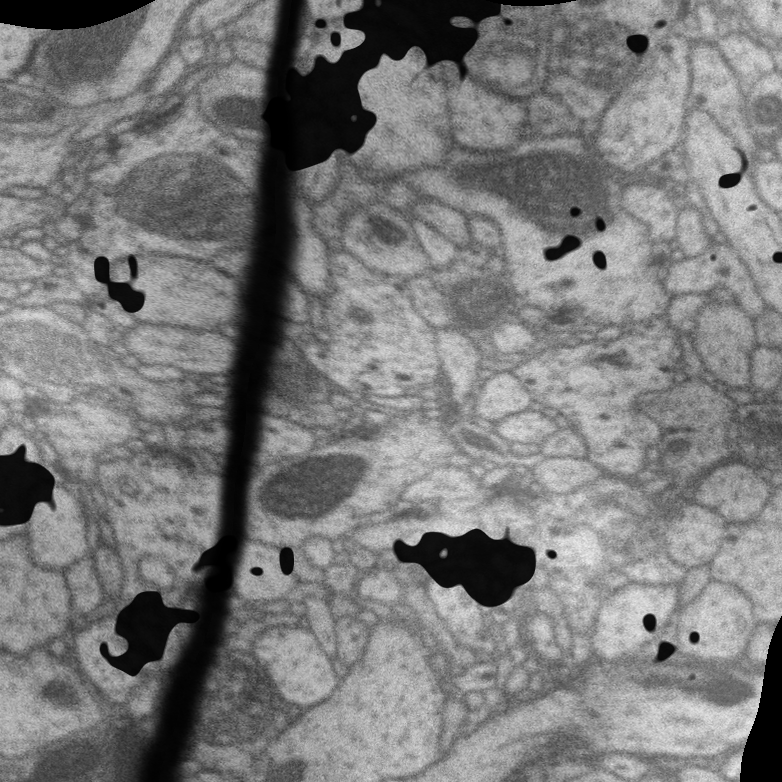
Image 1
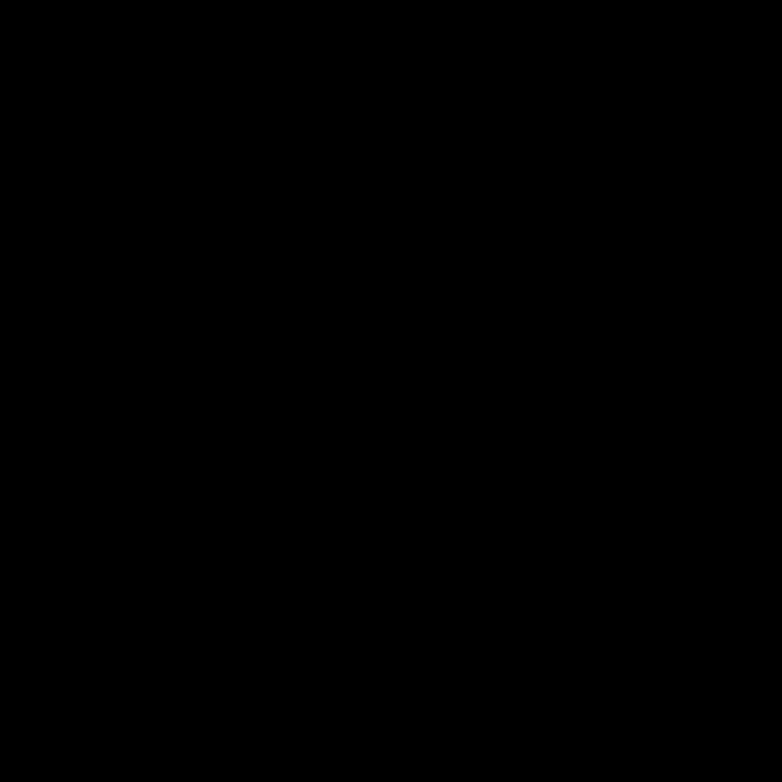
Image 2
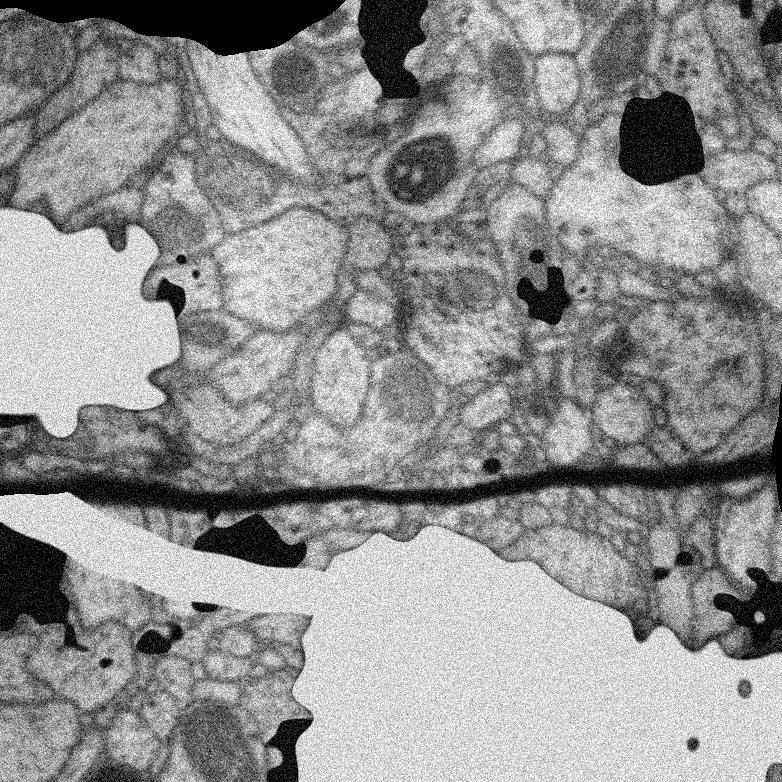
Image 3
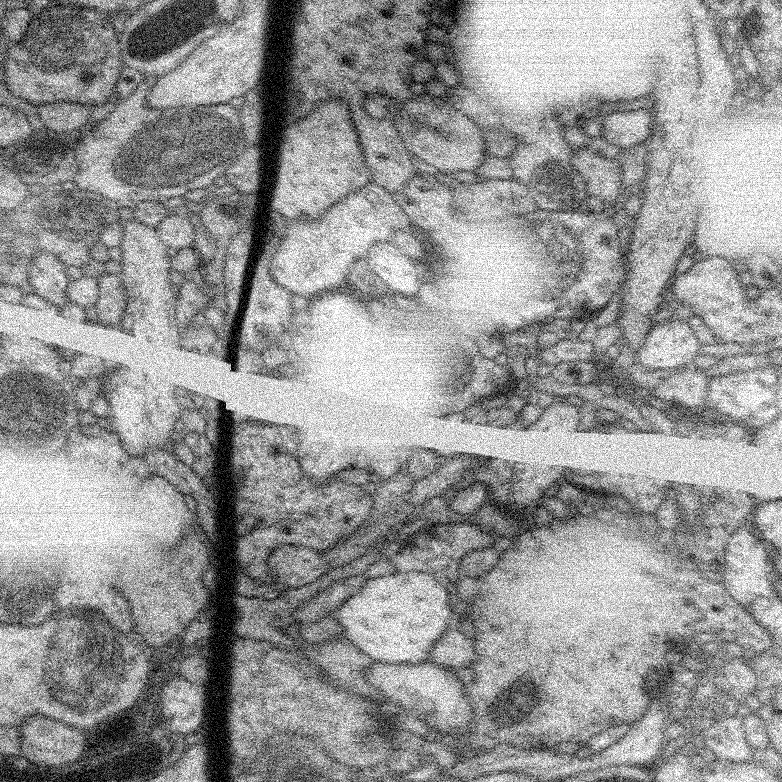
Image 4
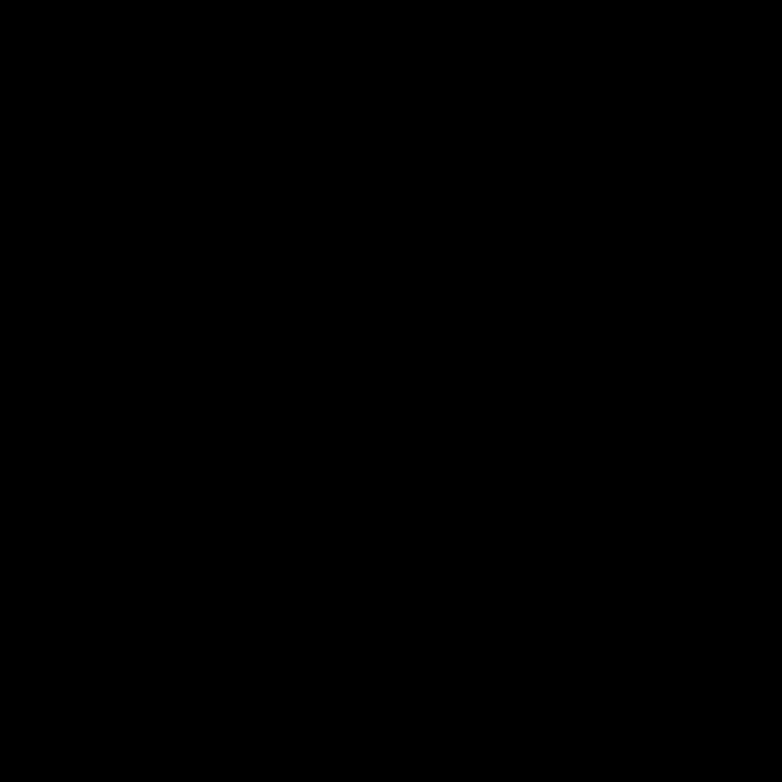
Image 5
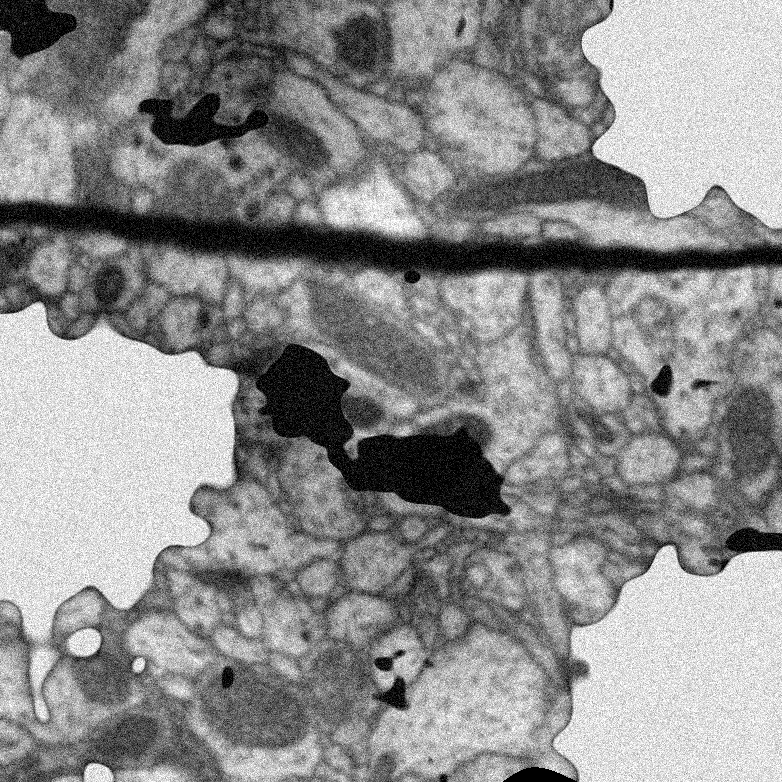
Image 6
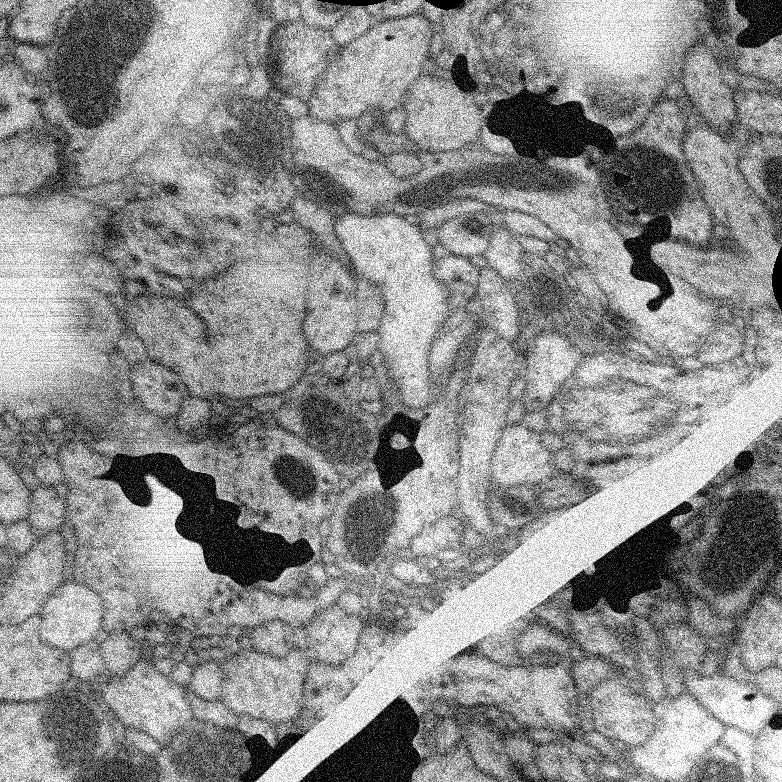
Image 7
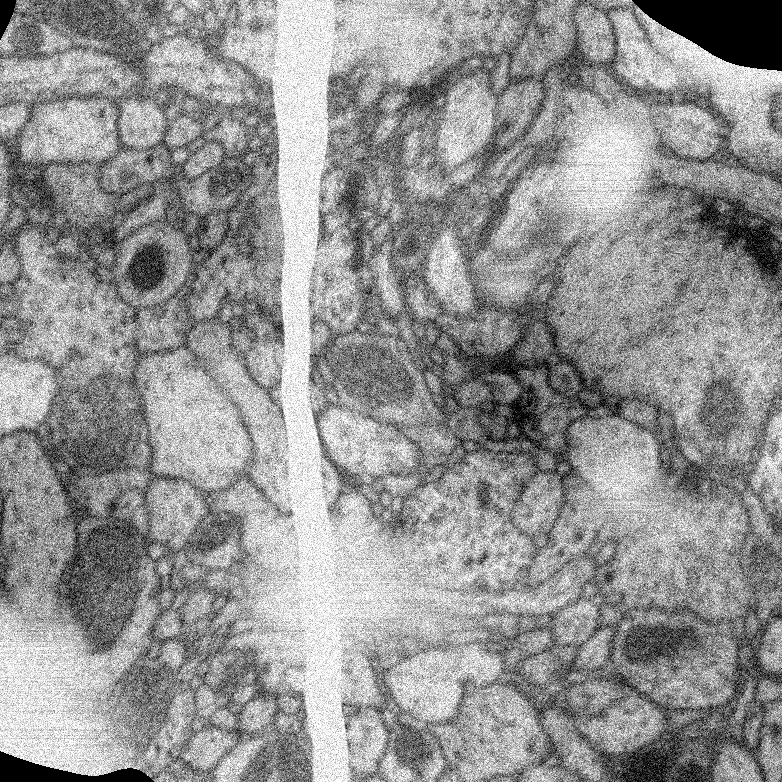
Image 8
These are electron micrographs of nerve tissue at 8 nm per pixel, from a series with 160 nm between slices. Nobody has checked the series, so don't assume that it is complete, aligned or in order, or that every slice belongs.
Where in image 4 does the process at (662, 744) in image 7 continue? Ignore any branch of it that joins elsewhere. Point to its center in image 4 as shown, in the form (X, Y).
(781, 523)

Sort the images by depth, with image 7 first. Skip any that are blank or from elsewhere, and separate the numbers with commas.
7, 6, 1, 3, 8, 4

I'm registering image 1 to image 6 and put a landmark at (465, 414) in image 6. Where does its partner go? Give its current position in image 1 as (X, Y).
(353, 450)

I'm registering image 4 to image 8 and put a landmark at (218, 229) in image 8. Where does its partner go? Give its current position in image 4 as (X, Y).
(511, 211)

